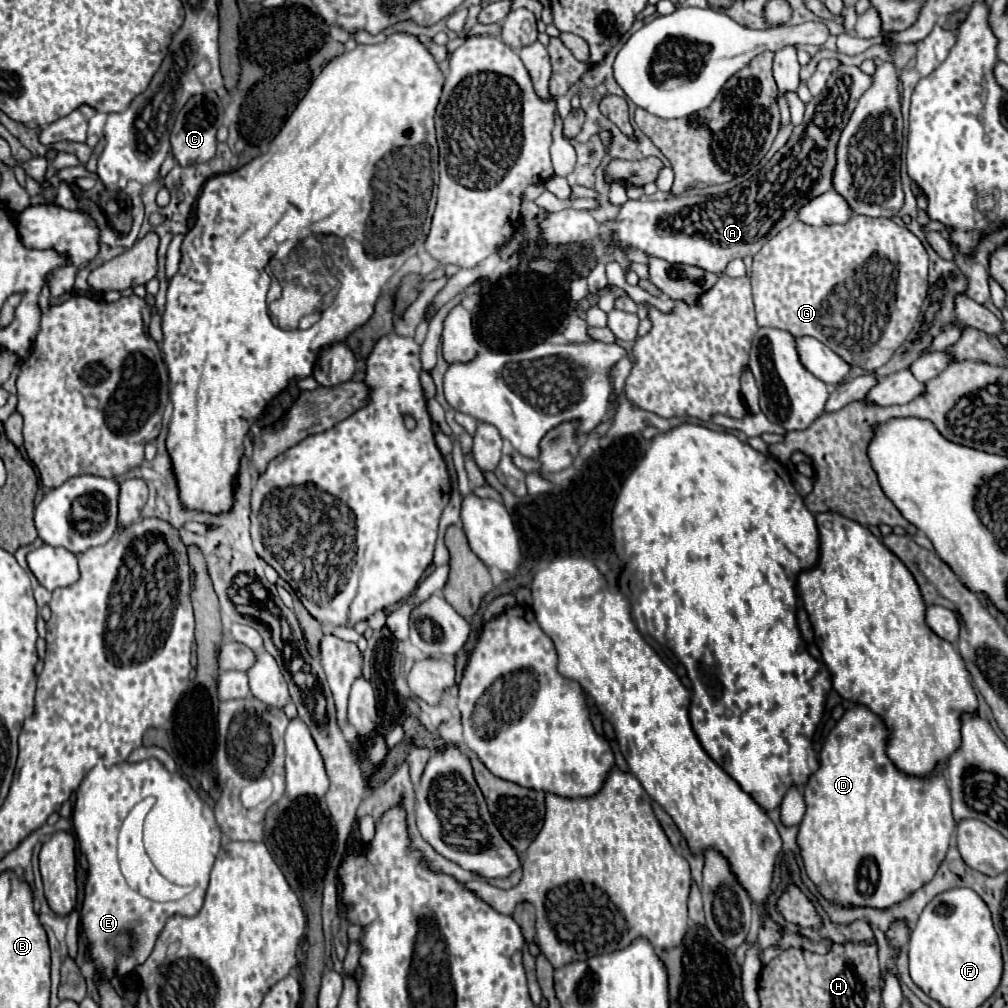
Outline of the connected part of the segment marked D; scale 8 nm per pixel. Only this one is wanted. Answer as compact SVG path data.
M854 706L828 734L820 752L820 768L804 786L806 814L796 842L808 878L828 902L838 906L870 906L888 910L890 906L910 898L912 892L934 878L956 828L942 768L938 766L930 778L914 778L898 772L886 756L886 736L886 726L876 714L866 706Z

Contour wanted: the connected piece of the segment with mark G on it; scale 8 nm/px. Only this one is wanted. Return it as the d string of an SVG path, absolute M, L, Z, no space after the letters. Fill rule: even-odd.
M852 216L846 224L830 224L830 226L808 226L802 222L794 222L788 228L784 228L780 234L770 238L762 250L754 256L752 264L752 292L754 292L754 304L756 304L756 318L760 326L770 326L770 328L780 328L790 332L792 336L814 336L822 344L826 344L832 352L836 352L842 360L846 360L850 366L860 366L862 370L874 372L882 368L892 354L902 346L906 336L910 334L918 314L920 306L928 294L928 254L922 246L922 242L902 226L896 226L888 218L870 218L870 216Z

